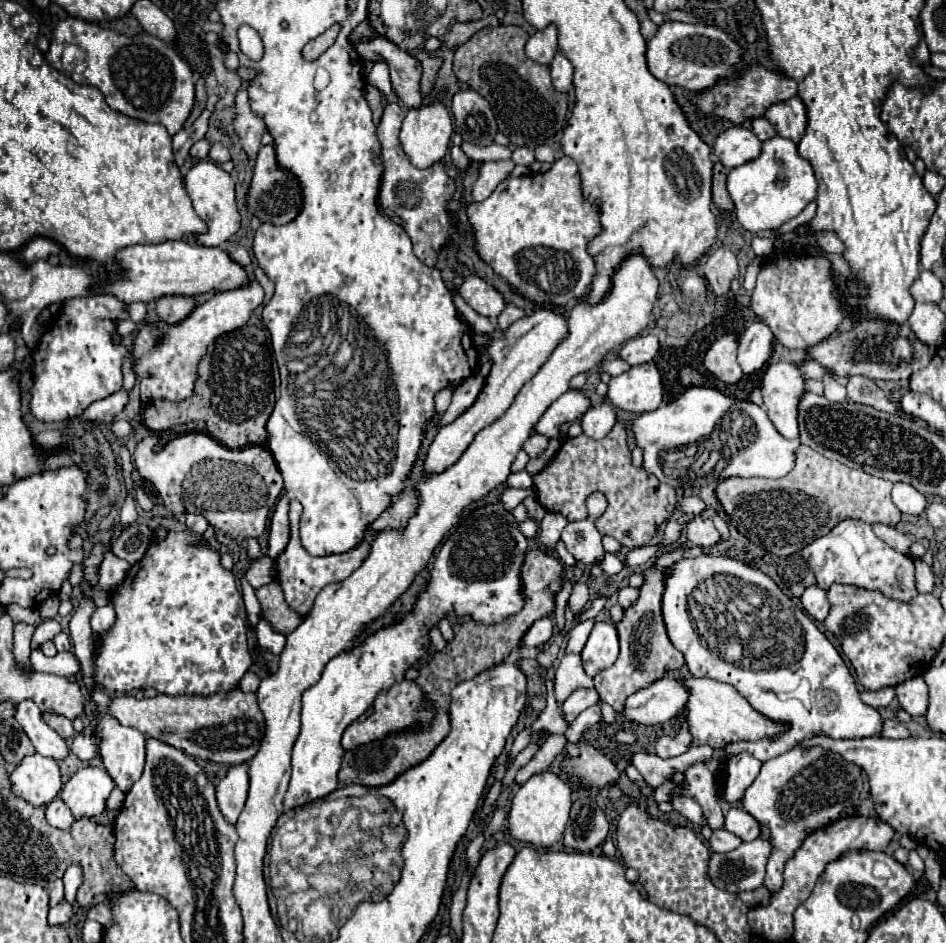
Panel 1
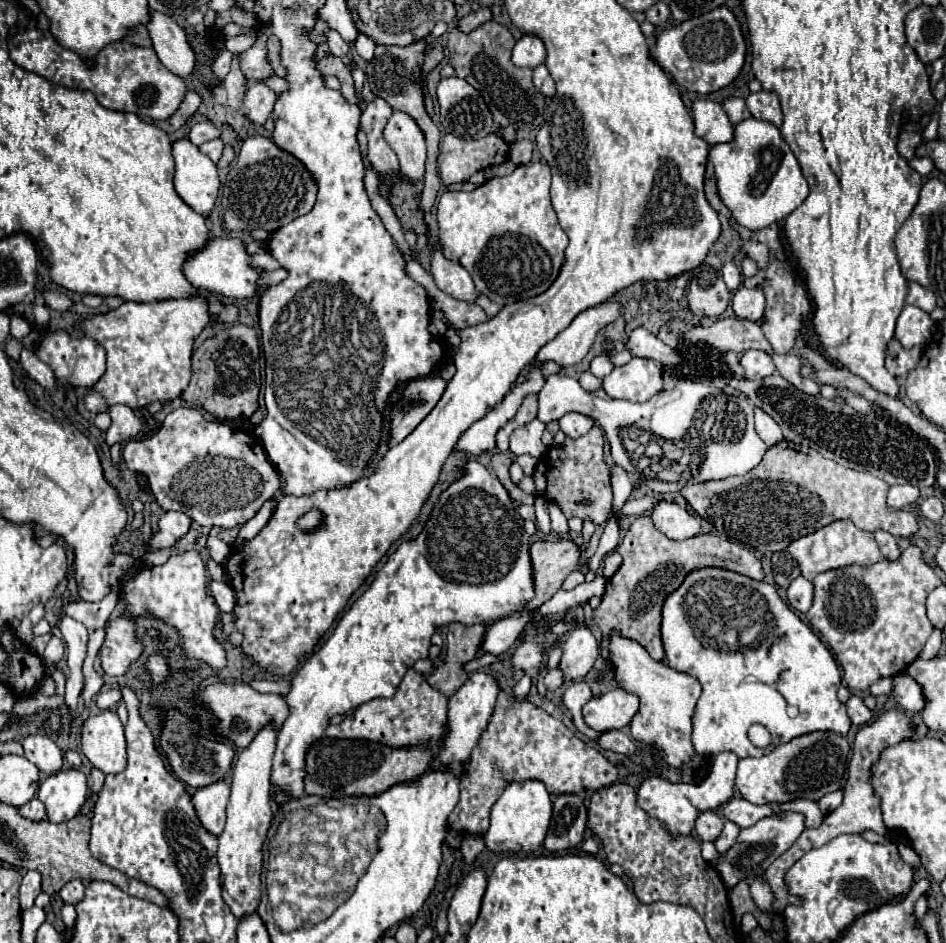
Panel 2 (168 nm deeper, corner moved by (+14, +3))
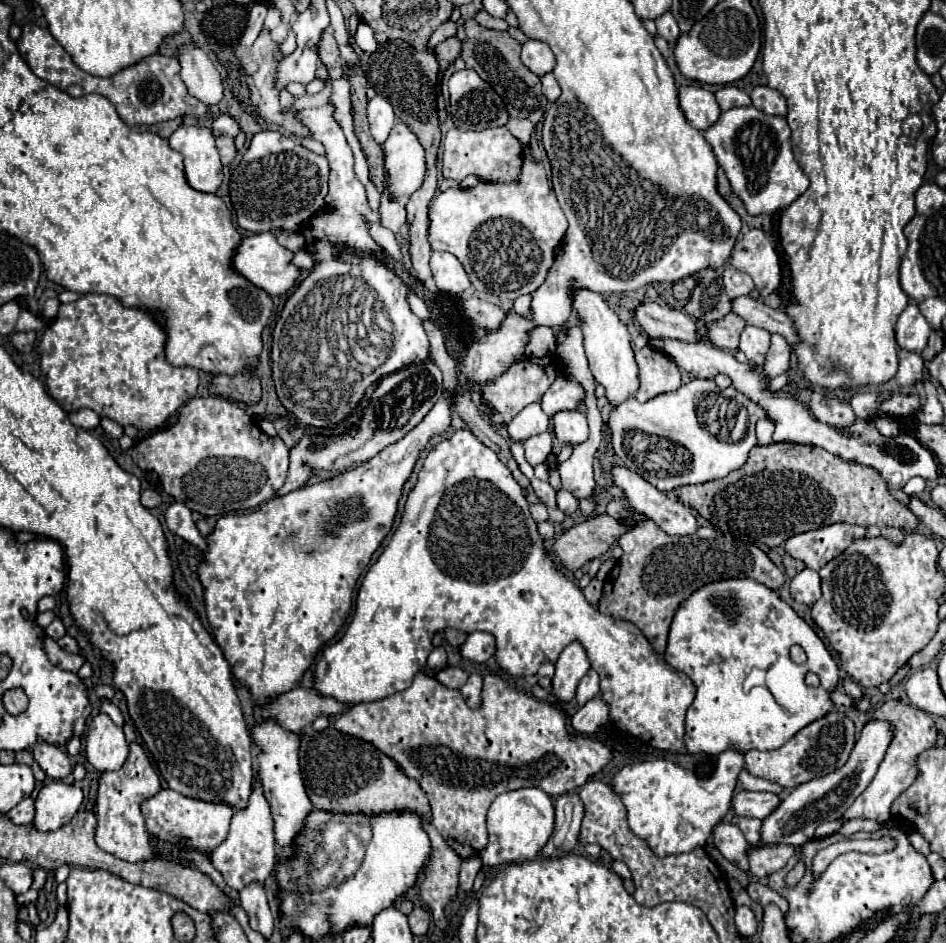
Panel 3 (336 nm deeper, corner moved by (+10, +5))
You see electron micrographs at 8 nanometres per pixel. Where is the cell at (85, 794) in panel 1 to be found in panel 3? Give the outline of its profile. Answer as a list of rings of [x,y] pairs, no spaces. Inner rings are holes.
[[[49,781],[41,787],[35,797],[35,819],[37,831],[55,831],[71,821],[83,801],[83,793],[73,783]]]

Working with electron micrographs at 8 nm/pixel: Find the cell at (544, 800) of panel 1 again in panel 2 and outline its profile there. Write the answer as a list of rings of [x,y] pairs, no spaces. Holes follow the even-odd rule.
[[[537,779],[513,781],[505,787],[501,797],[491,807],[491,827],[483,839],[485,839],[485,845],[497,853],[535,851],[537,847],[543,845],[543,839],[549,829],[549,821],[551,821],[551,795],[545,783]]]

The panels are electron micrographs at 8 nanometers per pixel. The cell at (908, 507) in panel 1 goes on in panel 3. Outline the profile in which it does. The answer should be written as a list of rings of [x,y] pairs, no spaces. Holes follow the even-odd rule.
[[[913,477],[909,479],[909,483],[903,487],[905,495],[921,495],[925,489],[925,479],[923,477]]]

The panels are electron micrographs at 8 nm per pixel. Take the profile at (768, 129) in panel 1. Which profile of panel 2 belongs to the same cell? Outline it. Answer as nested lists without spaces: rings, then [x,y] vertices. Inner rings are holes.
[[[729,99],[729,101],[723,103],[723,109],[727,111],[727,115],[729,115],[729,119],[731,119],[733,125],[737,125],[737,123],[741,123],[745,119],[751,119],[751,113],[745,107],[743,99]]]

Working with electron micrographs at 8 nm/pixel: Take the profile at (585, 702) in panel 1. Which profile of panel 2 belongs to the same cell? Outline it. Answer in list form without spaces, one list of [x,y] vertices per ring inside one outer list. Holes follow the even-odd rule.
[[[573,681],[567,689],[565,689],[565,695],[563,695],[563,705],[571,711],[573,715],[573,723],[578,732],[590,739],[597,740],[601,735],[600,732],[588,727],[584,722],[581,707],[591,699],[591,689],[585,681]]]

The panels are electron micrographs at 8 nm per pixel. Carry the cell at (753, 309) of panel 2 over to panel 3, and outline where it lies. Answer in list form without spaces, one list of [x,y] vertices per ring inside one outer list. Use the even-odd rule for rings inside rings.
[[[749,229],[735,245],[731,255],[731,265],[747,275],[757,285],[757,291],[765,297],[773,293],[781,283],[779,255],[771,237],[761,229]]]

